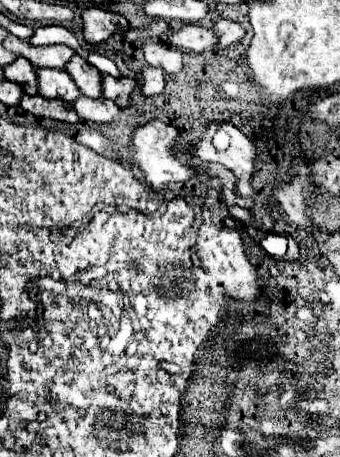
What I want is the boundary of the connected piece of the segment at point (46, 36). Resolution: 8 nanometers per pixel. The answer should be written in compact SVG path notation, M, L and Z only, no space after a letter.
M47 25L47 27L35 29L35 33L33 33L33 37L29 39L29 43L31 43L31 45L53 45L53 43L63 43L63 45L71 47L75 53L87 57L87 53L85 53L85 51L81 49L81 45L77 43L77 37L75 37L69 29L65 29L65 27L61 27L61 25Z

